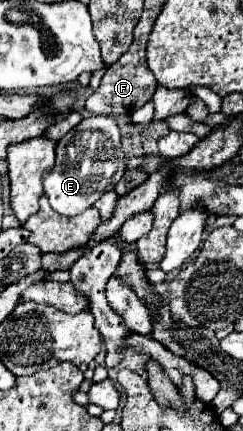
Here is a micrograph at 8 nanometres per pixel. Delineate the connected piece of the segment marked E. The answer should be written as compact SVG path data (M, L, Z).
M91 115L87 119L83 119L75 129L71 129L71 133L67 133L65 137L61 137L57 141L57 149L55 149L55 165L51 171L43 173L43 191L51 203L51 207L61 213L61 215L79 215L85 209L93 207L93 203L105 195L107 191L113 191L115 185L119 183L119 179L125 173L125 153L121 149L121 137L119 137L119 127L113 119L105 117L105 115Z

